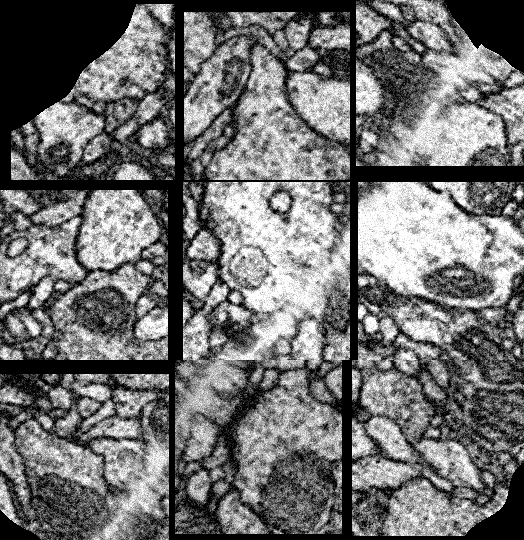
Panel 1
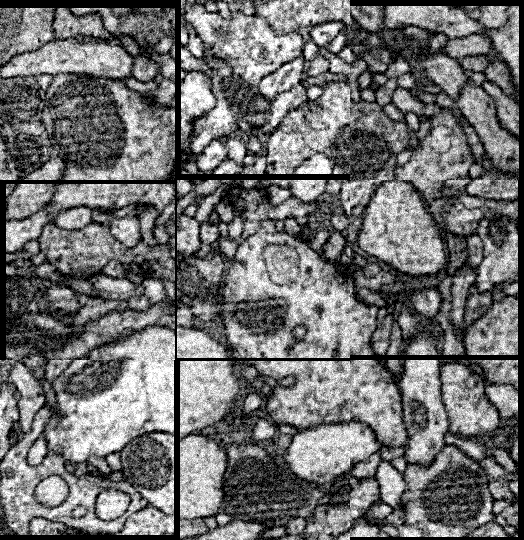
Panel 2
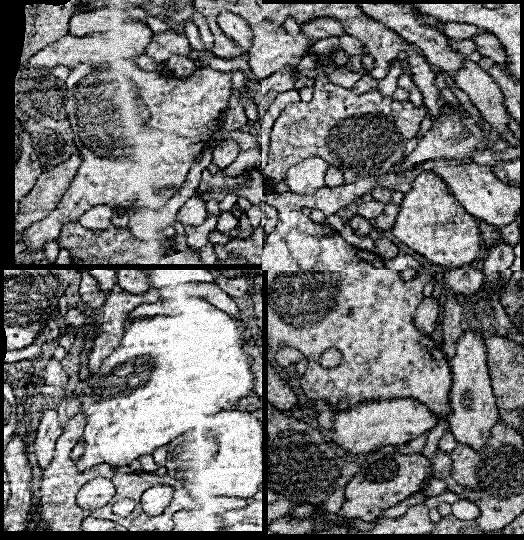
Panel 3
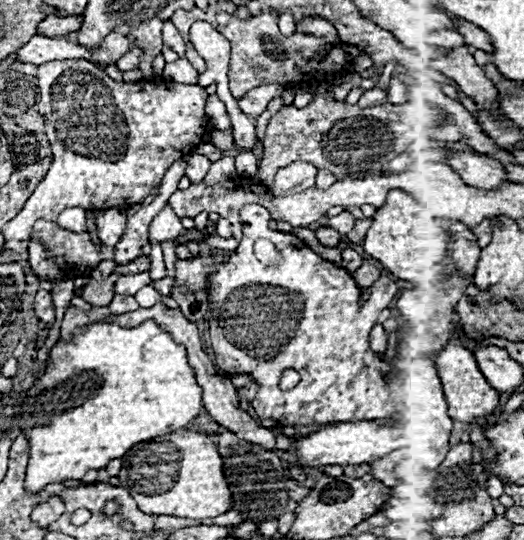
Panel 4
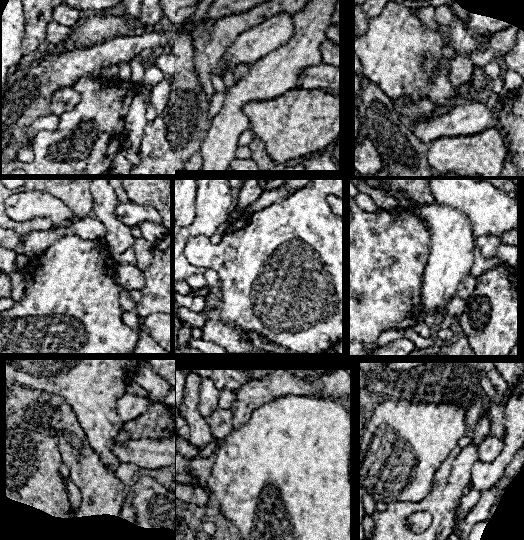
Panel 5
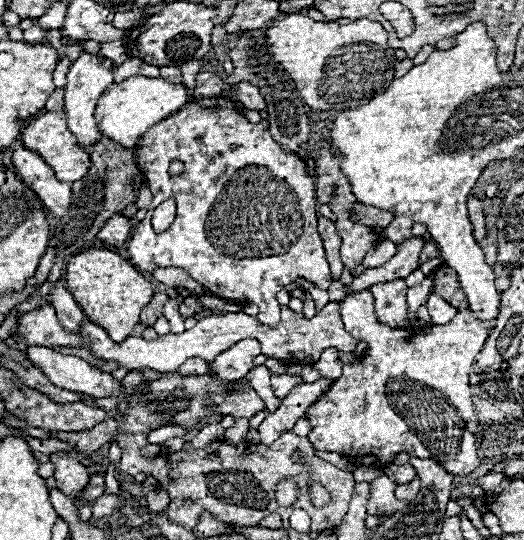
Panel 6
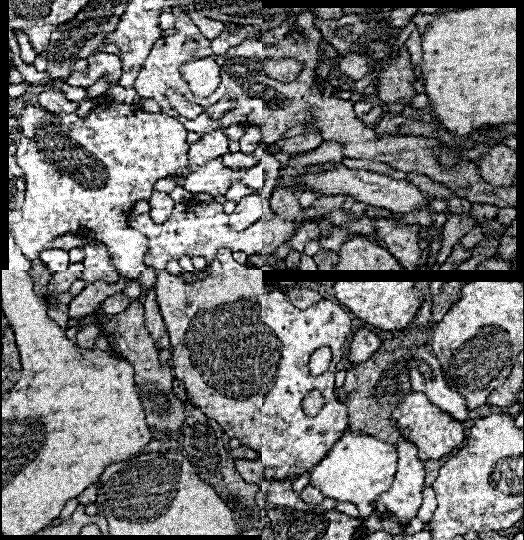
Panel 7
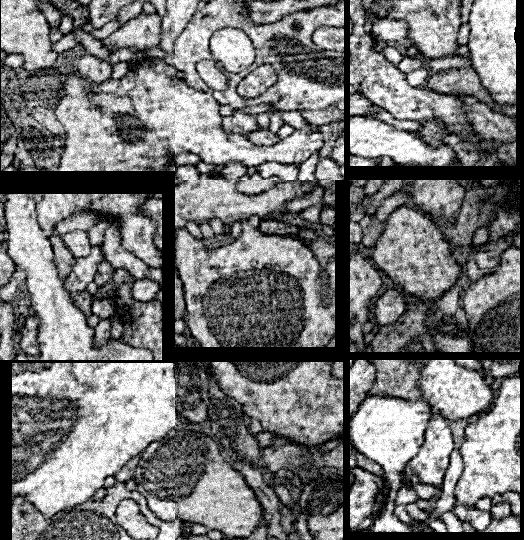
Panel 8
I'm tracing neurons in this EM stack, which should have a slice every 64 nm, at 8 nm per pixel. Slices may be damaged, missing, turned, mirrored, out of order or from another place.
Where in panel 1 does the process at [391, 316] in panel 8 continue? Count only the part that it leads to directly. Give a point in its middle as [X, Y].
[153, 135]

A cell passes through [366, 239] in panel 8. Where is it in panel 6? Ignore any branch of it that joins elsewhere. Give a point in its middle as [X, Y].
[151, 313]

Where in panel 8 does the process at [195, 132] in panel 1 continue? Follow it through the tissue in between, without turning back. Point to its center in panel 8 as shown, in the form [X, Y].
[428, 468]

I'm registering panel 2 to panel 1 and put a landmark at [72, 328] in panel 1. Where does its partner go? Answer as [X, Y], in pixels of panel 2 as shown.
[368, 128]

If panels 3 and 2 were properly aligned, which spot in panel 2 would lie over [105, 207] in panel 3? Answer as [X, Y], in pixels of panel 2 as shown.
[86, 210]

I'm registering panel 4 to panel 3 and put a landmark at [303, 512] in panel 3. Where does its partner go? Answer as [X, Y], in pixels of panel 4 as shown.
[255, 533]

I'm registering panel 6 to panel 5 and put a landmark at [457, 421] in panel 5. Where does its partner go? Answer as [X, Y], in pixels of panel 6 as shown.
[288, 30]

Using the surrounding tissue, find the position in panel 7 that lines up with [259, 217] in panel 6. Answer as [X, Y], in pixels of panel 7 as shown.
[231, 343]

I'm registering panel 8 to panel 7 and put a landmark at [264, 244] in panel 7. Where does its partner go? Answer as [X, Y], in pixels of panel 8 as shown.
[298, 199]

